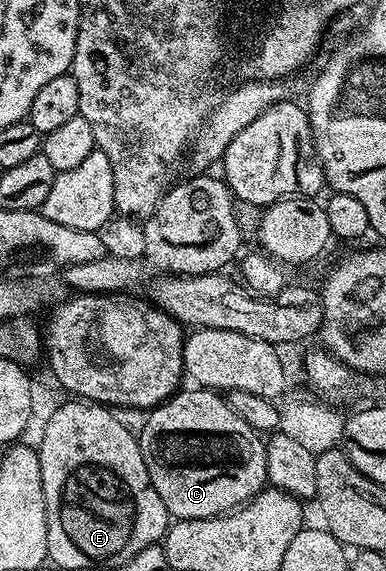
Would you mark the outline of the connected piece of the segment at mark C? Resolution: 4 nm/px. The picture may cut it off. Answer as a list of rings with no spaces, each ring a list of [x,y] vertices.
[[[212,389],[181,390],[147,412],[148,420],[138,431],[139,462],[146,465],[162,505],[173,520],[213,519],[229,514],[265,490],[268,483],[268,449],[256,431],[234,409],[227,398]]]

